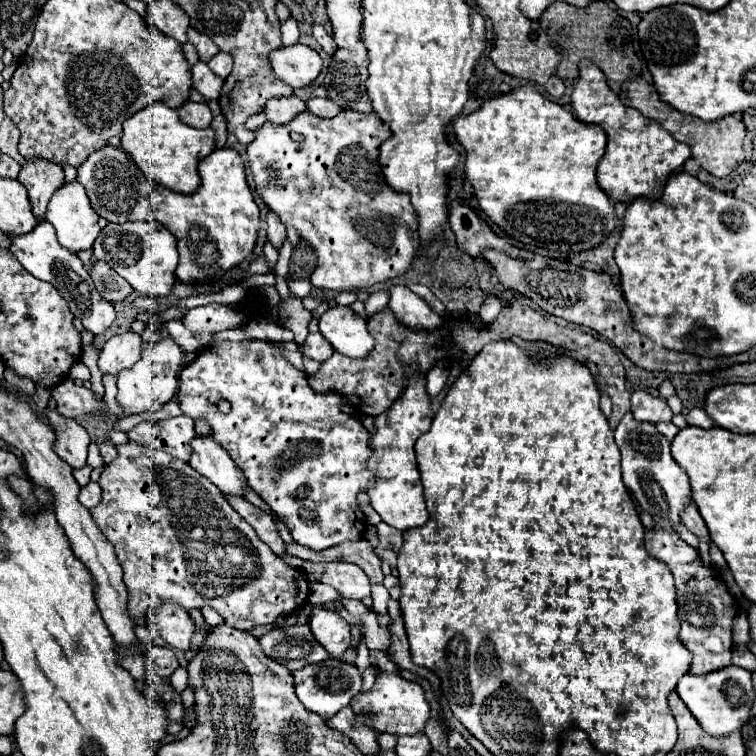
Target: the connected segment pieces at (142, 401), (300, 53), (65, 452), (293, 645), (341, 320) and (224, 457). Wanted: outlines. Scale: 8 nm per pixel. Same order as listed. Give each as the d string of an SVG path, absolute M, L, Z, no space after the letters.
M164 338L152 344L146 352L142 352L142 358L130 370L124 370L118 374L116 402L122 408L124 416L162 410L162 406L176 396L180 370L182 370L182 352L172 338Z
M304 44L282 46L272 52L270 60L274 74L292 88L312 86L322 70L322 58L318 52Z
M48 410L46 416L56 434L54 450L58 452L58 456L72 468L82 468L86 464L90 444L86 428L80 426L74 418L64 418L62 414L58 414L58 410Z
M294 624L292 628L274 628L260 638L260 646L272 660L284 664L288 670L302 670L306 664L324 662L330 654L316 642L308 624Z
M336 306L320 316L320 334L332 348L348 358L366 358L374 338L366 330L366 320L354 314L348 306Z
M194 436L190 446L192 446L190 466L194 470L206 476L224 494L242 496L246 488L246 478L234 464L234 460L228 456L228 452L222 450L212 436Z

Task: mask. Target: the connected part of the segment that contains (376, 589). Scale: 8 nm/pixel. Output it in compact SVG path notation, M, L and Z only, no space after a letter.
M372 582L372 600L374 600L374 604L372 604L372 610L378 614L378 616L382 616L382 614L386 614L388 610L386 610L386 604L388 604L388 600L390 600L390 594L388 594L388 590L382 586L382 584L376 584L376 582Z

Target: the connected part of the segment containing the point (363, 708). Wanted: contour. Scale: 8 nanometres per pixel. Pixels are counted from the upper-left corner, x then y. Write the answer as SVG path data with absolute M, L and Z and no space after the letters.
M380 672L376 676L372 690L356 694L356 698L352 698L350 702L350 708L354 710L354 714L368 714L370 716L368 726L372 730L396 736L424 732L424 724L430 718L430 704L424 698L422 686L416 682L408 682L398 674L386 674L386 672Z

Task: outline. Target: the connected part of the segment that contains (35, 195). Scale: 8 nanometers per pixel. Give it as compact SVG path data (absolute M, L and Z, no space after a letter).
M32 158L32 160L26 160L26 164L22 166L18 180L28 190L28 196L32 202L32 212L36 214L36 218L42 220L46 214L48 200L64 184L64 172L54 162L48 162L42 158Z

